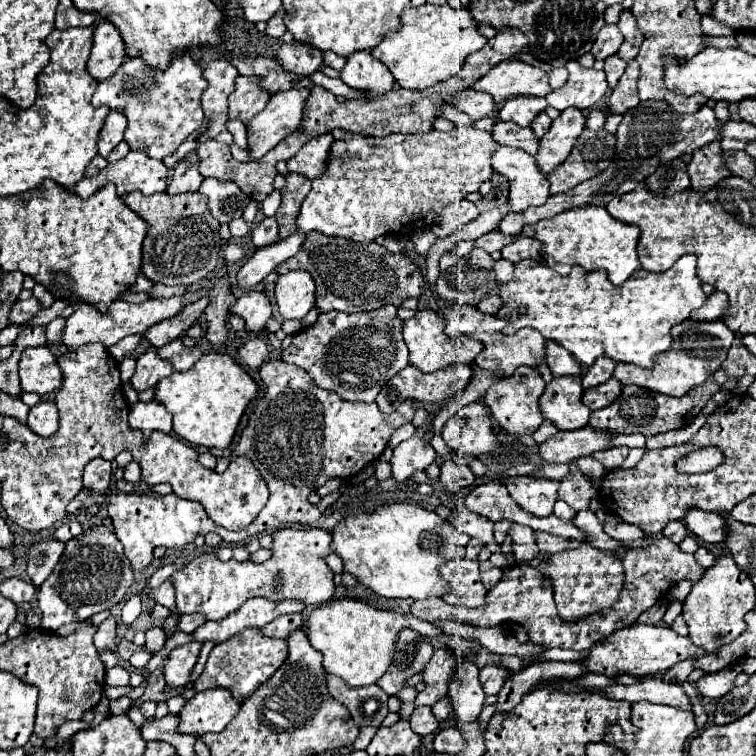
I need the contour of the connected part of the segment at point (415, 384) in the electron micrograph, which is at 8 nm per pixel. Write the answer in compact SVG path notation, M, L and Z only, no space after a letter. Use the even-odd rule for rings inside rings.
M408 365L406 369L402 369L400 373L396 373L396 375L382 387L382 391L380 391L378 397L376 397L376 403L378 403L378 407L380 407L382 413L392 413L392 411L398 407L396 403L400 403L400 401L404 401L404 399L416 399L416 401L424 401L424 403L442 403L442 401L448 401L450 397L452 397L452 399L458 397L458 395L466 389L470 377L472 377L470 365L450 365L450 367L438 369L438 371L434 371L434 373L424 373L424 371L420 371L418 367Z

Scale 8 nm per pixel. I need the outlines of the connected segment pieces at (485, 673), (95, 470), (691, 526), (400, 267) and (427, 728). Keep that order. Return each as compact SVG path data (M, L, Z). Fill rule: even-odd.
M486 665L484 669L480 669L480 681L486 695L496 695L502 689L506 677L508 677L508 671L496 665Z
M92 459L84 469L84 485L94 493L108 489L112 481L112 463L106 459Z
M690 507L684 515L684 525L696 539L704 543L724 541L724 521L720 521L718 513L706 513L702 509Z
M308 233L300 253L280 265L278 273L292 269L308 271L316 281L316 307L326 311L372 311L384 305L400 305L408 297L420 297L424 281L418 267L404 253L390 253L378 243L356 243L322 233Z
M416 707L410 717L410 725L412 725L414 733L426 737L426 735L436 733L436 729L440 727L440 721L434 717L430 707Z

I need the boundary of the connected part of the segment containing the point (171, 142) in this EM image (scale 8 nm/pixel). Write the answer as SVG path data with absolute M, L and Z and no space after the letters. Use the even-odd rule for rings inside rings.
M184 51L172 53L166 71L152 69L142 57L128 57L110 79L98 83L92 105L108 105L124 113L128 119L124 141L130 149L146 149L152 159L164 159L202 127L204 111L200 97L208 87L202 71L200 63Z

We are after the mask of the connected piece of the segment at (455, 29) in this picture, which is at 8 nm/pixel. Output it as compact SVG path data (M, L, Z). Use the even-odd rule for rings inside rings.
M450 5L408 7L402 13L402 29L388 33L380 45L372 49L372 55L382 61L404 89L426 89L438 81L454 77L464 65L466 57L480 51L486 45L486 37L478 31L478 21L468 9L452 9Z

